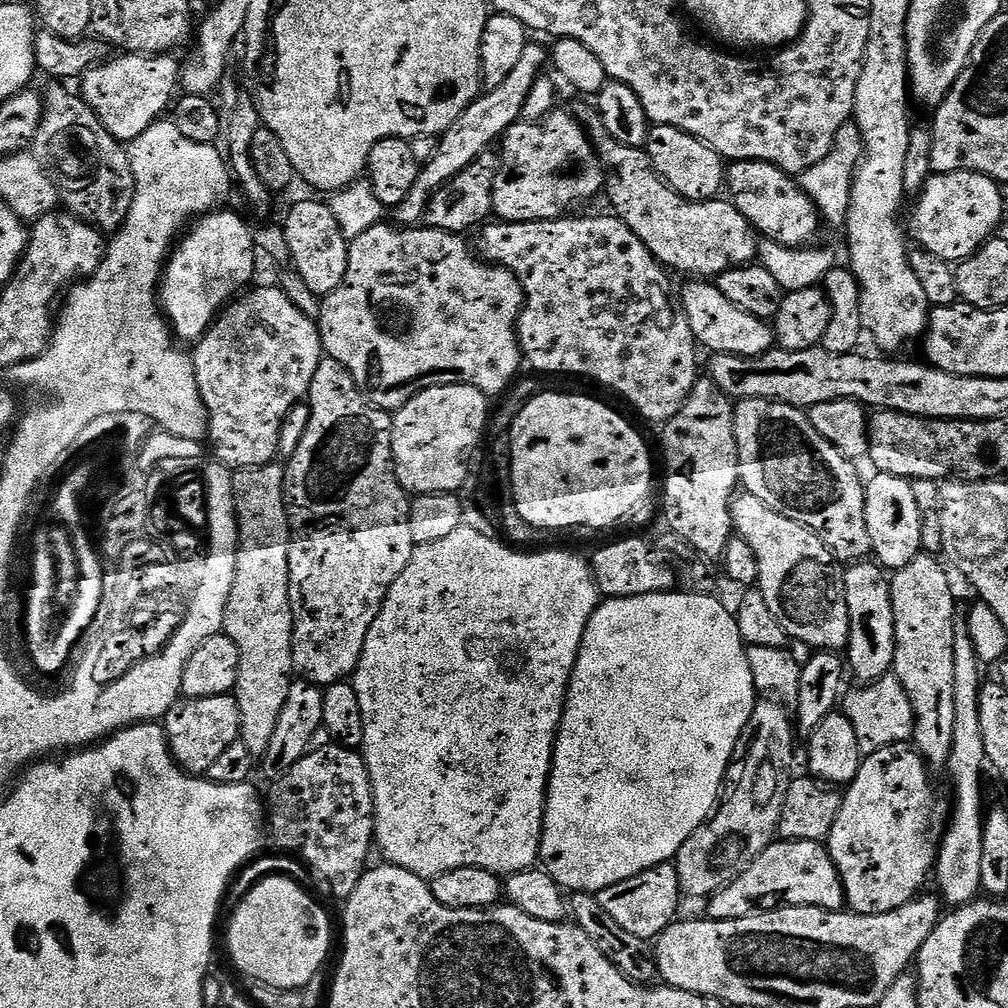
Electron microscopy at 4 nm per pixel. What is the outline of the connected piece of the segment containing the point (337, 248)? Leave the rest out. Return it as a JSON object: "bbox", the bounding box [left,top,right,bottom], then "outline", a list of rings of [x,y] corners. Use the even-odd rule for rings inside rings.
{"bbox":[282,200,350,298],"outline":[[[316,200],[298,201],[289,210],[288,217],[282,220],[282,227],[292,255],[292,268],[310,290],[319,298],[338,290],[346,278],[350,242],[342,234],[338,222],[334,222],[334,214],[327,203],[319,204]]]}

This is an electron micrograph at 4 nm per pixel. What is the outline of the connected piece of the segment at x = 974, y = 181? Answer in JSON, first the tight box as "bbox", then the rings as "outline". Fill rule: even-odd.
{"bbox":[910,172,1004,262],"outline":[[[977,172],[933,174],[915,201],[910,236],[930,254],[949,262],[970,258],[987,240],[997,235],[996,227],[1004,220],[1004,196],[1001,185]]]}

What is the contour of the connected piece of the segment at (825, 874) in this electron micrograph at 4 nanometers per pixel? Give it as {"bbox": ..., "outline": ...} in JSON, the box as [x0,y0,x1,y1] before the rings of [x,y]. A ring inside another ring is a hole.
{"bbox":[706,839,845,920],"outline":[[[777,839],[766,850],[762,850],[762,854],[758,854],[758,858],[754,858],[752,865],[744,869],[741,876],[734,878],[734,882],[730,882],[710,897],[707,901],[706,916],[710,920],[733,920],[734,918],[751,916],[754,910],[759,908],[772,910],[777,906],[824,908],[827,912],[839,912],[843,909],[845,902],[844,887],[841,886],[840,875],[823,843]]]}

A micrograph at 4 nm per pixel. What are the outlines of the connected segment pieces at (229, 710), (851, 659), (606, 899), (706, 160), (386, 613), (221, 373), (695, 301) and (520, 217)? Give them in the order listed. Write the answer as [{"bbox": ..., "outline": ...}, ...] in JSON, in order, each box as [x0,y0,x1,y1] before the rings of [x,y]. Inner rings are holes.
[{"bbox":[162,695,240,777],"outline":[[[235,695],[201,700],[181,699],[163,717],[162,727],[168,734],[168,748],[176,763],[190,776],[203,777],[221,754],[240,738],[240,711]]]},{"bbox":[844,559,896,682],"outline":[[[871,559],[852,562],[844,568],[844,597],[850,614],[846,664],[860,682],[875,682],[892,672],[896,639],[894,606],[890,598],[890,576]]]},{"bbox":[595,862,682,942],"outline":[[[672,862],[642,870],[642,874],[634,874],[634,878],[626,878],[626,882],[618,882],[614,886],[606,886],[606,890],[595,895],[598,902],[602,902],[606,914],[610,914],[622,930],[649,942],[655,941],[677,919],[676,911],[682,901],[678,870]]]},{"bbox":[646,124,726,200],"outline":[[[657,124],[649,127],[646,151],[652,166],[668,185],[687,200],[715,200],[726,184],[726,164],[708,144],[678,130]]]},{"bbox":[350,526,598,882],"outline":[[[462,526],[439,542],[416,545],[410,554],[410,562],[406,562],[406,570],[394,578],[378,618],[374,618],[366,634],[356,671],[350,677],[362,706],[362,755],[374,790],[375,847],[387,863],[410,870],[410,874],[418,874],[429,882],[459,868],[481,868],[507,878],[533,867],[540,860],[544,803],[548,797],[548,777],[552,775],[556,731],[562,722],[564,700],[582,646],[582,634],[586,634],[586,626],[598,603],[596,579],[592,577],[585,557],[583,560],[572,552],[515,552],[502,541],[500,538],[486,538]]]},{"bbox":[191,286,325,470],"outline":[[[280,286],[255,288],[235,297],[217,315],[208,333],[195,341],[196,352],[191,353],[200,402],[208,412],[210,452],[229,470],[263,468],[277,459],[280,435],[285,435],[286,425],[297,411],[296,403],[307,397],[314,373],[325,359],[319,323],[298,310]]]},{"bbox":[682,282,774,356],"outline":[[[688,282],[685,288],[682,288],[682,299],[686,318],[690,322],[690,330],[694,334],[697,345],[701,349],[709,348],[709,353],[725,352],[735,356],[761,356],[763,352],[771,352],[774,348],[774,332],[765,321],[754,318],[746,314],[746,310],[738,310],[722,290],[718,290],[715,283],[712,282]]]},{"bbox":[492,110,606,224],"outline":[[[553,110],[535,122],[517,122],[505,130],[492,191],[497,221],[525,224],[567,217],[571,208],[592,200],[606,188],[604,167],[583,124],[575,115]]]}]

